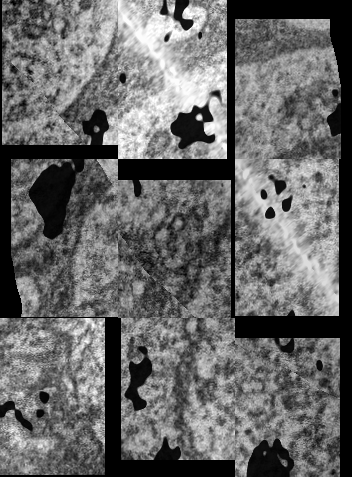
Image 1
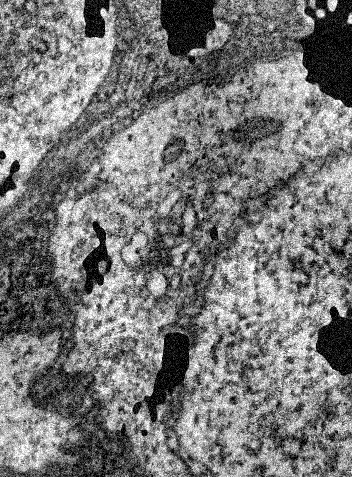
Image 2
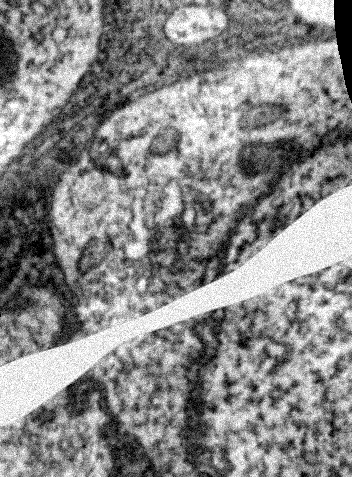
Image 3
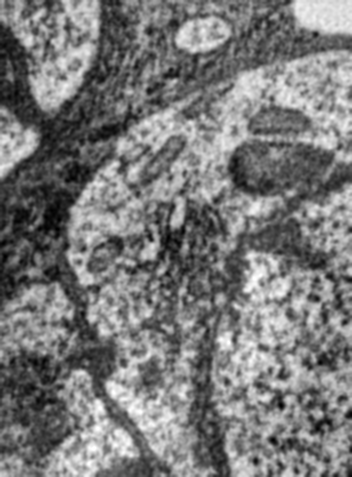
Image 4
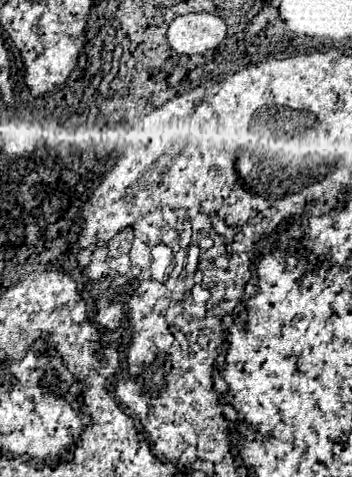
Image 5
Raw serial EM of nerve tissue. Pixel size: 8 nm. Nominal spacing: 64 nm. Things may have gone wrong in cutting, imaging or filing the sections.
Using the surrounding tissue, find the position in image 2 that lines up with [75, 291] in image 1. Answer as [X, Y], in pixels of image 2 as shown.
[49, 278]

